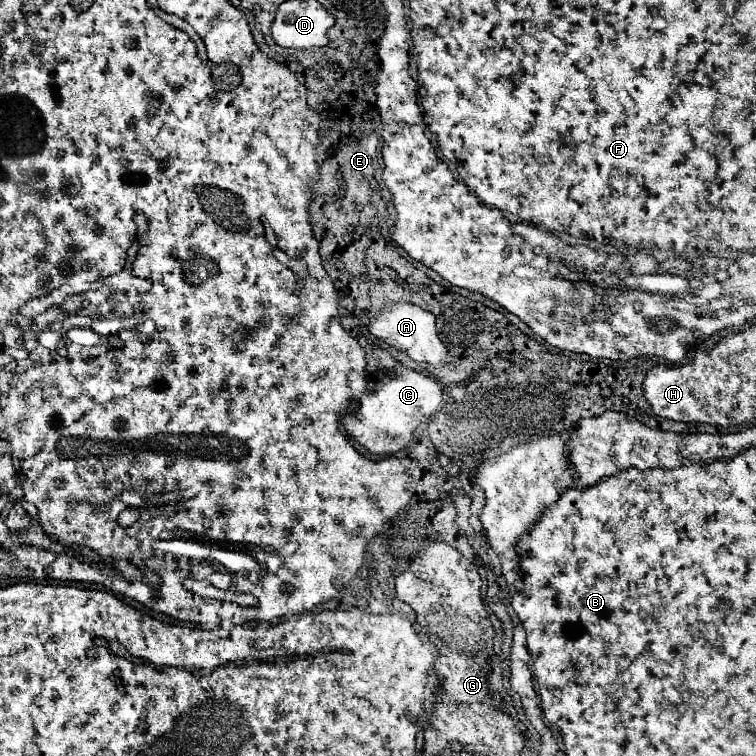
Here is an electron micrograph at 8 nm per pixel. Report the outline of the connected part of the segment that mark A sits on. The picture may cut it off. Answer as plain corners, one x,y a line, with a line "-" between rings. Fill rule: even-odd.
395,303
391,309
387,309
381,317
375,317
369,321
369,329
375,337
385,339
387,343
391,343
391,347
407,353
413,361
417,363
427,363
427,365
443,365
443,363
453,363
455,357
445,349
445,345
441,343
439,335
437,335
437,327
435,327
435,315
415,307
411,303

